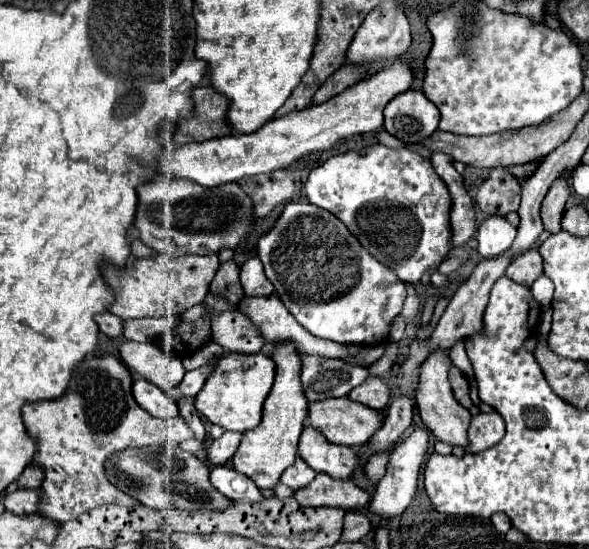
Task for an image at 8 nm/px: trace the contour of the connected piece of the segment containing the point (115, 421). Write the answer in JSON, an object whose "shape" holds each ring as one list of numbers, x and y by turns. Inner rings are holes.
{"shape":[[113,355,85,357,59,399,25,403,21,411,29,435,37,439,33,461,45,469,39,513,59,523,107,503,125,507,137,505,133,497,117,491,105,477,103,461,113,451,147,445,177,445,193,437,181,417,159,419,137,405,131,395,129,369]]}

